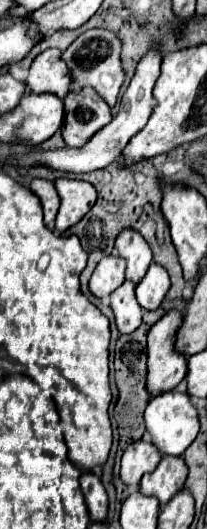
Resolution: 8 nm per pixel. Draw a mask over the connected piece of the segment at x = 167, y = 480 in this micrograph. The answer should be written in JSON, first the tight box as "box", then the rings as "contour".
{"box":[140,455,186,503],"contour":[[[164,455],[154,473],[146,473],[140,481],[140,491],[144,495],[154,495],[160,499],[160,503],[168,503],[170,497],[174,497],[186,483],[186,463],[182,457],[170,459],[170,455]]]}

